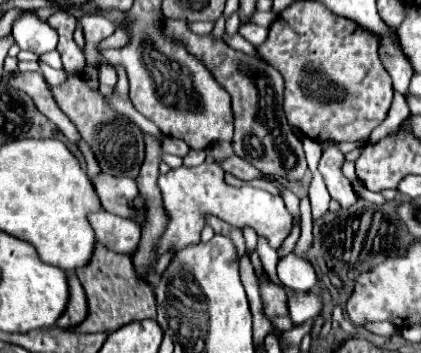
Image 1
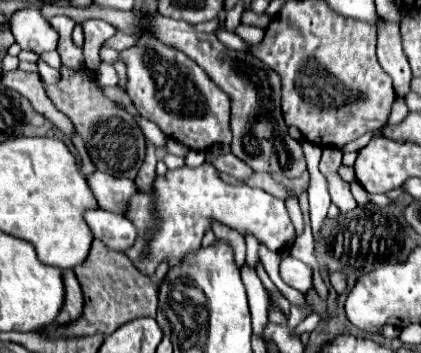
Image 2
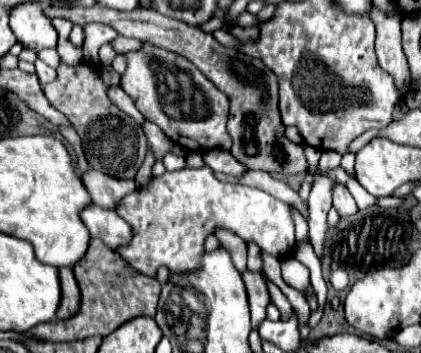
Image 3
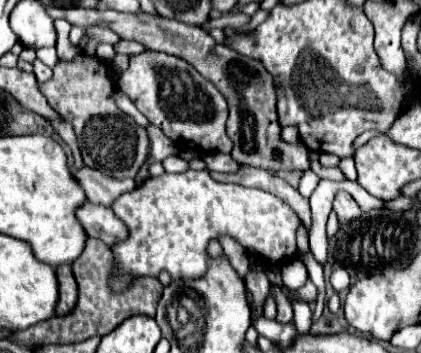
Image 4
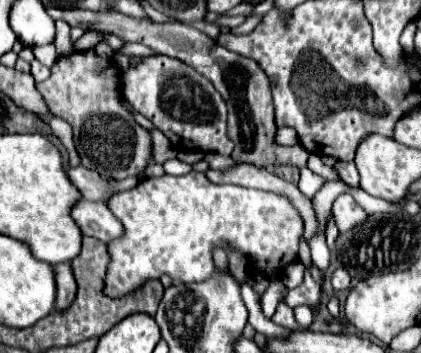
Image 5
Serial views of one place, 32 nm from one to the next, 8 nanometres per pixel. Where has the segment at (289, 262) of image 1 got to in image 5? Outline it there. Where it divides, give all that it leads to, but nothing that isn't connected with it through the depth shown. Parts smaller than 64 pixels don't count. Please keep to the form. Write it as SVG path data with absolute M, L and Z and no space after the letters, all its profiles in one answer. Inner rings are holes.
M296 262L284 270L282 282L286 284L286 288L296 288L302 284L302 278L304 278L304 266L302 266L302 262Z

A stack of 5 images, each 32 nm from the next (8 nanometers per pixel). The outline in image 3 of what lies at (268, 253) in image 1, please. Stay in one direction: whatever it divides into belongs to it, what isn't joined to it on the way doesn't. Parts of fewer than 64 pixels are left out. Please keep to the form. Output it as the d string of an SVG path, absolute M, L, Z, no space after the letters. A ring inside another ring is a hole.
M262 252L262 262L264 262L264 274L266 274L266 278L280 288L284 284L282 276L280 276L280 258Z

